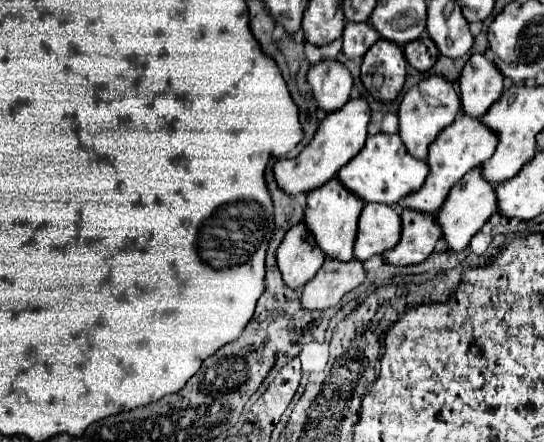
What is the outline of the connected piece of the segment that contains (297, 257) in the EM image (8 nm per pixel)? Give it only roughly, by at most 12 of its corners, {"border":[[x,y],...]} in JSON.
{"border":[[305,222],[295,224],[277,250],[291,288],[305,286],[325,262]]}

